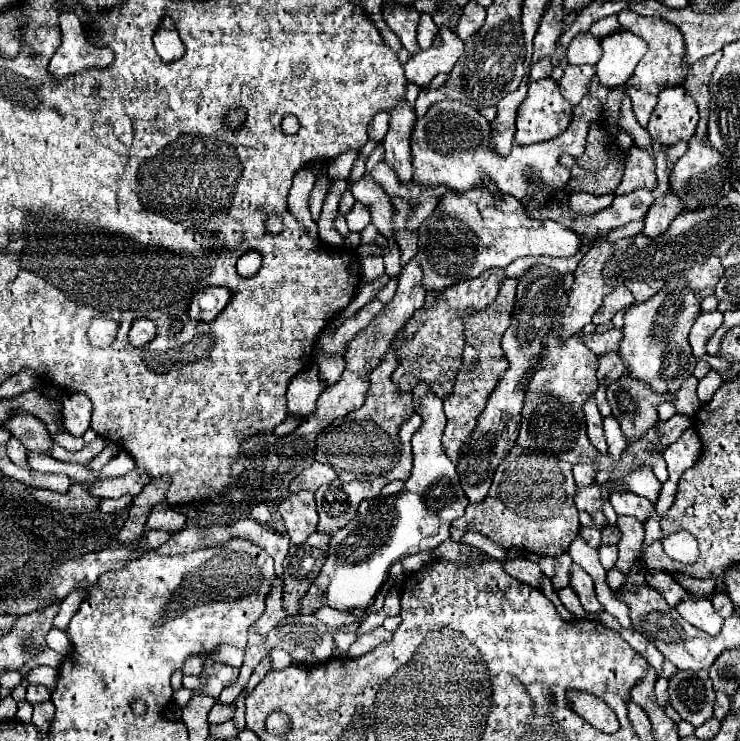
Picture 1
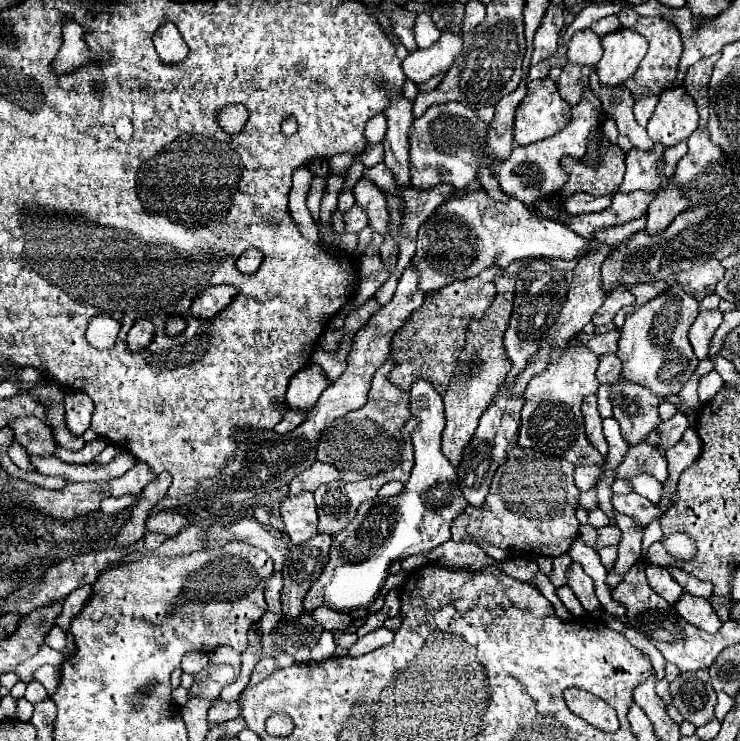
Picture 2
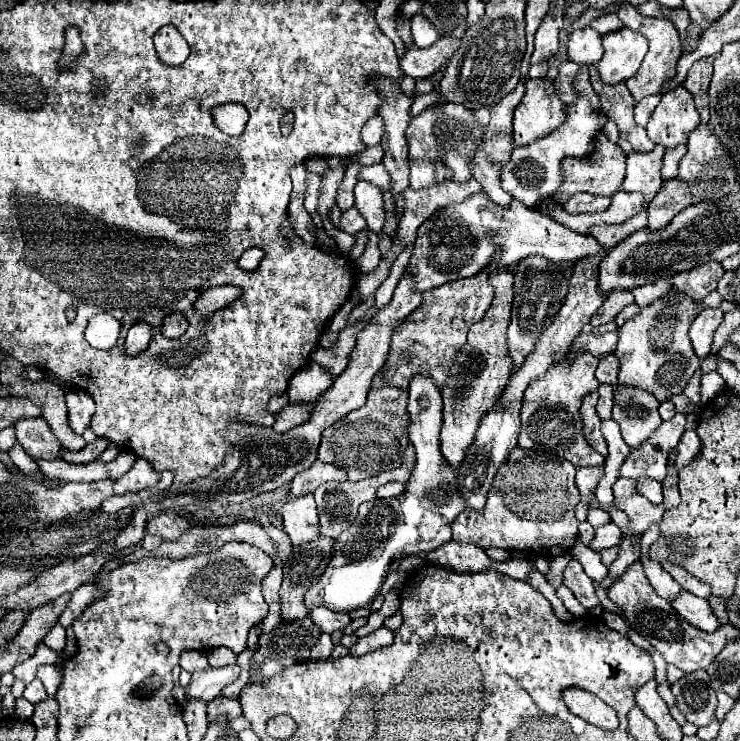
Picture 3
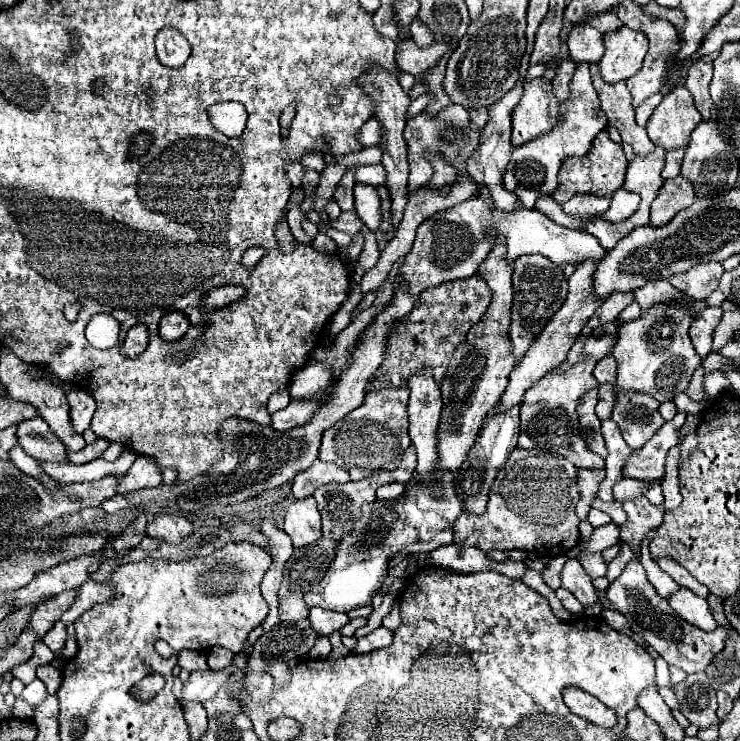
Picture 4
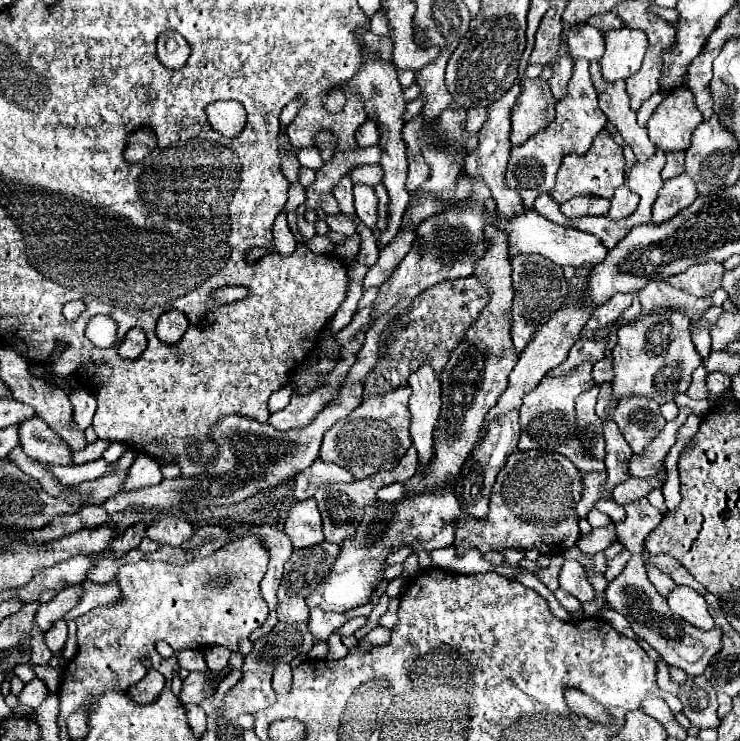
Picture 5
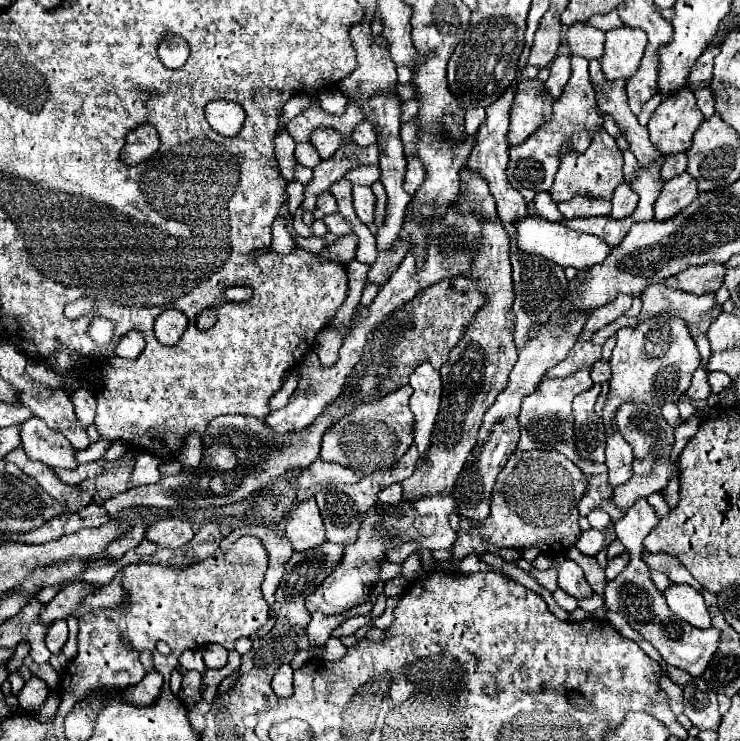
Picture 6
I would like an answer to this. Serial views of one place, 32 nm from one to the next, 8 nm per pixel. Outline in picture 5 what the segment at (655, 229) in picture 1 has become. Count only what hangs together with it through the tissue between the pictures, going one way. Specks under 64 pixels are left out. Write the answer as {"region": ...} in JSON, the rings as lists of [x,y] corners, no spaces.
{"region":[[[680,174],[676,178],[664,180],[664,186],[660,188],[660,194],[652,206],[652,222],[668,222],[672,216],[676,216],[676,212],[688,208],[696,198],[696,184],[692,184],[690,176]]]}

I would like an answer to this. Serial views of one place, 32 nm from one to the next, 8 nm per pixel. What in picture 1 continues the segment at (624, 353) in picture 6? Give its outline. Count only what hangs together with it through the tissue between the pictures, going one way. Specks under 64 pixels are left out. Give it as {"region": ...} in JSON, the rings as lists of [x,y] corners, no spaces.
{"region":[[[680,274],[668,278],[664,288],[656,292],[652,298],[648,298],[646,302],[634,302],[632,306],[628,306],[624,314],[624,328],[622,328],[624,340],[620,342],[620,350],[618,350],[622,360],[628,364],[628,372],[648,382],[656,392],[674,392],[676,388],[680,388],[680,384],[694,372],[694,368],[688,368],[690,362],[694,362],[694,356],[688,344],[688,334],[698,314],[700,314],[700,302],[696,300],[692,288]]]}

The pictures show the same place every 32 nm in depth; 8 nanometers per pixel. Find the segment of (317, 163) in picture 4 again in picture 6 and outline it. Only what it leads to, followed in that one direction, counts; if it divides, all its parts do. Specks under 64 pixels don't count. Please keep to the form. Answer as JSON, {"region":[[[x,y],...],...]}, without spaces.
{"region":[[[297,144],[294,155],[299,164],[311,169],[321,162],[320,156],[311,144]]]}

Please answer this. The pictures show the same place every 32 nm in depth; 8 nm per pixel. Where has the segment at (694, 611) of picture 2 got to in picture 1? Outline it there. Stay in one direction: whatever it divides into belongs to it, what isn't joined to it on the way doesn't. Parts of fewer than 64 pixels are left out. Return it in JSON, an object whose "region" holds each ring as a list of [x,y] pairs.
{"region":[[[684,598],[678,606],[676,606],[678,614],[688,620],[692,626],[704,630],[706,634],[712,634],[716,636],[724,624],[724,618],[712,608],[710,600],[690,600],[690,598]]]}

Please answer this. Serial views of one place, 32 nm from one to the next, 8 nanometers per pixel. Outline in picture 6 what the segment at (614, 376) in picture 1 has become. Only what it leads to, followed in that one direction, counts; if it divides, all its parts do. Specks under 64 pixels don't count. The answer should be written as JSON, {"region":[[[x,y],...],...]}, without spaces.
{"region":[[[598,360],[598,362],[592,366],[590,376],[592,376],[592,380],[594,380],[594,382],[598,382],[598,384],[608,382],[608,380],[612,378],[612,368],[610,368],[610,362],[606,362],[606,360]]]}

